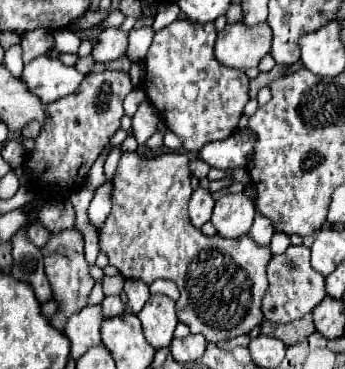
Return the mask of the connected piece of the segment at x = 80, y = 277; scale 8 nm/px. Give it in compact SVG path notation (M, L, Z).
M68 229L62 233L52 233L46 247L42 247L42 253L46 257L46 275L52 285L54 301L58 303L58 313L64 317L70 317L78 311L82 311L88 305L90 291L94 287L94 279L88 273L88 263L84 259L84 239L80 231Z

